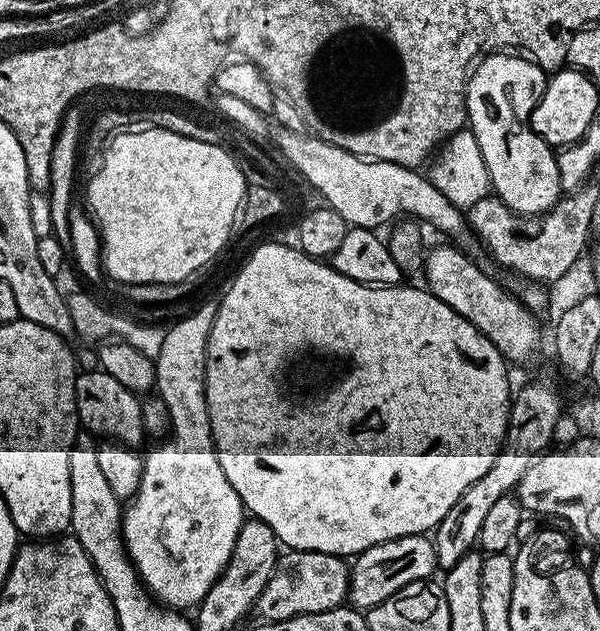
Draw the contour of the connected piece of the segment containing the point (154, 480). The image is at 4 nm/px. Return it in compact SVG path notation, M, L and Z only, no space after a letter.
M213 307L198 308L164 331L164 342L154 360L154 379L157 395L168 406L170 431L166 439L170 440L145 453L138 493L125 505L122 517L122 539L126 541L126 553L138 571L138 579L159 604L175 610L193 609L212 590L232 558L244 521L242 500L220 466L210 429L206 401L206 351L214 313Z

